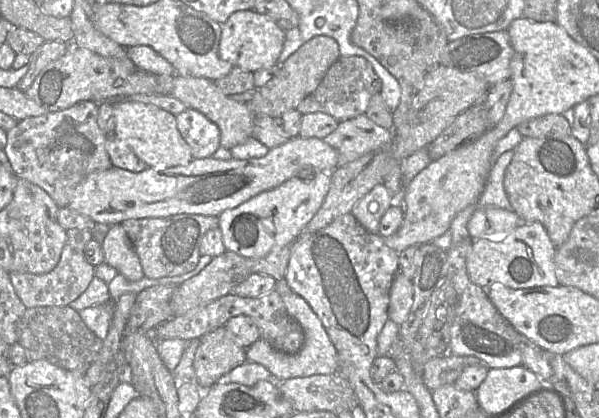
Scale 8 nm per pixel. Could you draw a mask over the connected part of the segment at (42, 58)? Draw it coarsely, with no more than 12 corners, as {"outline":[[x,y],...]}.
{"outline":[[45,41],[33,54],[17,88],[25,92],[44,67],[74,45]]}

